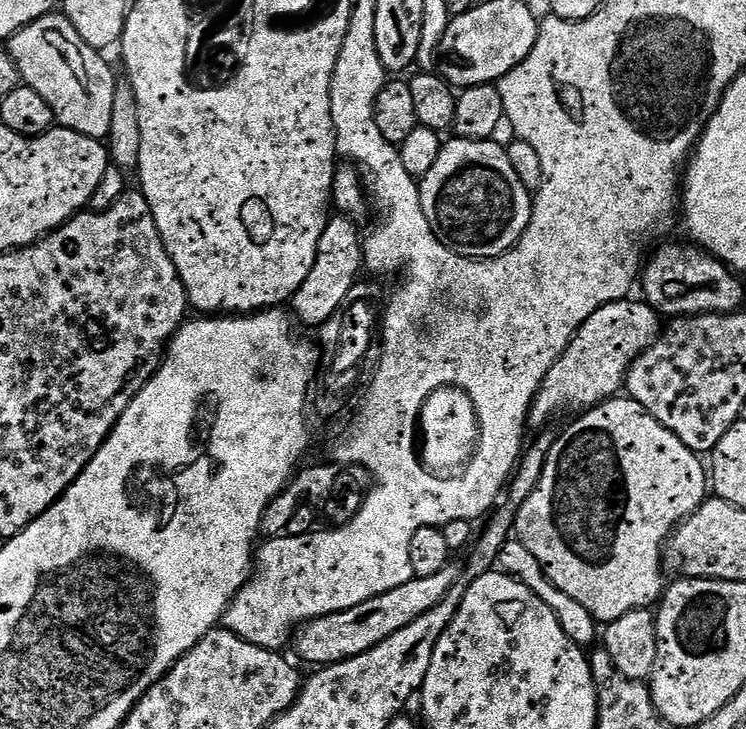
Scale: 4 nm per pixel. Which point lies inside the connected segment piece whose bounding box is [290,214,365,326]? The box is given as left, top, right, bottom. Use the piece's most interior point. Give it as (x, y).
(340, 260)

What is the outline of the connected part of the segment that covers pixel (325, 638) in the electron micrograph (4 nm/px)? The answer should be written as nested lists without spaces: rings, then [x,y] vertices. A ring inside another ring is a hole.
[[[450,562],[438,574],[430,574],[430,578],[413,576],[410,582],[398,586],[394,590],[386,590],[386,594],[378,594],[350,610],[331,612],[329,616],[319,616],[308,621],[295,633],[294,648],[308,664],[327,666],[341,664],[350,658],[358,658],[358,654],[366,654],[366,650],[374,650],[390,634],[398,634],[402,626],[410,626],[414,618],[422,618],[428,610],[434,610],[448,597],[448,592],[461,579],[462,568],[456,562]]]

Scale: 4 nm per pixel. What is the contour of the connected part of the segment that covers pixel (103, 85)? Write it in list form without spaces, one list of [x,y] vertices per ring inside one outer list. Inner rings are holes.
[[[49,14],[38,18],[30,26],[15,32],[6,47],[18,66],[21,81],[27,87],[38,90],[38,94],[50,102],[50,110],[54,110],[59,127],[69,128],[99,141],[107,137],[114,118],[118,76],[100,57],[103,55],[90,47],[78,30],[74,30],[67,16]]]

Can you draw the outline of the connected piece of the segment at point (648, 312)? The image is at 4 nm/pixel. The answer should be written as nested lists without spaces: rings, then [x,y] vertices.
[[[629,298],[619,300],[618,302],[610,302],[606,306],[602,306],[598,310],[594,310],[594,314],[590,314],[590,318],[586,318],[586,322],[574,334],[574,338],[570,342],[570,346],[566,346],[566,350],[558,358],[558,362],[554,362],[554,366],[550,366],[550,374],[546,374],[546,378],[542,382],[542,386],[538,390],[538,394],[532,403],[532,410],[528,413],[528,423],[536,430],[544,430],[548,423],[555,416],[560,416],[563,412],[572,412],[571,414],[580,414],[589,408],[595,408],[598,404],[603,404],[605,400],[611,400],[617,395],[616,392],[625,387],[628,371],[634,361],[640,357],[645,350],[660,339],[662,335],[662,324],[660,328],[660,320],[662,316],[657,309],[643,299]]]

